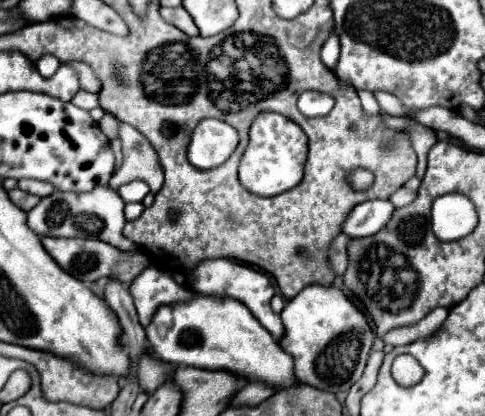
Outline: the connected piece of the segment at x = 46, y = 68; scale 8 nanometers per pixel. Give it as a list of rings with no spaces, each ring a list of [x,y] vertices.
[[[43,56],[37,64],[37,70],[43,78],[51,78],[57,72],[57,68],[59,68],[59,60],[55,60],[53,56]]]

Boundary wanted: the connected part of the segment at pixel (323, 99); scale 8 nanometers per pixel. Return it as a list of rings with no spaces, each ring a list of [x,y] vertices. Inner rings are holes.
[[[305,91],[304,97],[299,96],[297,106],[298,104],[301,113],[307,117],[325,116],[334,107],[335,100],[328,94],[317,91]]]

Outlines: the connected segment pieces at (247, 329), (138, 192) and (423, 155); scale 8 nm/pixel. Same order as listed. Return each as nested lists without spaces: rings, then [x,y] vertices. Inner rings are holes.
[[[195,294],[189,302],[161,306],[145,332],[151,352],[167,364],[209,370],[223,368],[247,380],[261,380],[277,388],[295,384],[293,358],[279,348],[277,340],[237,300]]]
[[[133,180],[133,182],[125,184],[125,186],[121,186],[117,192],[123,198],[123,202],[141,202],[147,196],[149,188],[141,180]]]
[[[411,120],[411,128],[407,132],[411,136],[413,150],[417,152],[417,160],[419,160],[417,162],[417,176],[421,178],[425,174],[425,168],[427,168],[428,152],[431,150],[431,146],[437,142],[437,138],[429,128],[425,128],[413,120]]]

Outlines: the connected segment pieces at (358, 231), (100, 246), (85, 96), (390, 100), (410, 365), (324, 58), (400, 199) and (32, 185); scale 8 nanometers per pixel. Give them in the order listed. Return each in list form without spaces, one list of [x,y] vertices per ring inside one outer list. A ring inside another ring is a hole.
[[[369,200],[353,208],[349,218],[343,224],[343,232],[351,238],[365,238],[373,236],[383,228],[391,214],[395,212],[395,206],[389,200]]]
[[[43,236],[41,244],[65,272],[69,272],[71,276],[75,276],[81,282],[95,282],[103,276],[109,276],[109,278],[121,280],[123,284],[131,284],[131,280],[149,264],[149,256],[143,252],[127,254],[127,252],[121,252],[121,250],[117,250],[105,242],[97,242],[97,240]]]
[[[79,90],[79,92],[73,96],[71,102],[73,102],[75,106],[83,108],[83,110],[93,110],[93,108],[99,106],[99,96],[97,96],[97,94],[91,94],[91,92],[87,92],[87,90]]]
[[[375,92],[375,98],[379,100],[381,104],[381,110],[389,116],[405,116],[409,114],[409,110],[405,110],[405,106],[393,96],[393,94],[387,94],[387,92]]]
[[[397,356],[395,362],[393,362],[393,368],[391,368],[391,376],[393,380],[399,384],[399,386],[415,386],[421,378],[423,378],[423,368],[419,366],[419,362],[413,358],[413,356]]]
[[[331,34],[325,44],[321,46],[321,62],[327,66],[327,68],[335,68],[339,60],[339,38],[335,34]]]
[[[413,176],[411,180],[407,180],[389,200],[397,206],[397,208],[403,208],[403,206],[407,206],[407,204],[411,204],[415,198],[417,198],[417,190],[419,190],[419,184],[421,184],[421,180],[417,178],[417,176]]]
[[[19,180],[19,188],[29,192],[29,194],[35,194],[39,198],[45,198],[49,194],[53,194],[53,184],[47,184],[47,182],[41,182],[41,180]]]

